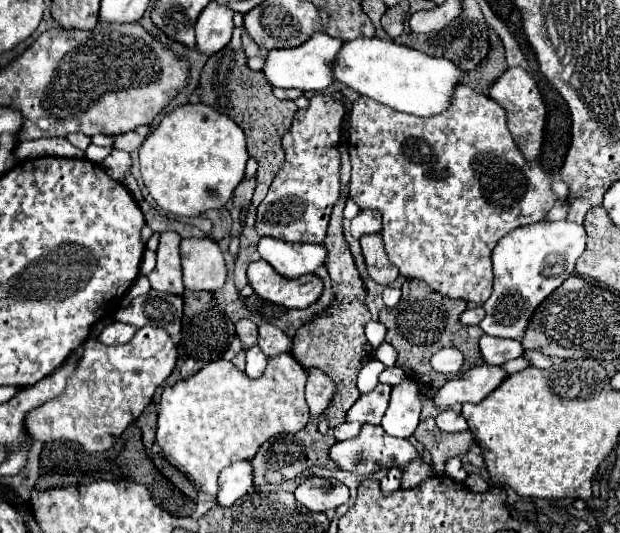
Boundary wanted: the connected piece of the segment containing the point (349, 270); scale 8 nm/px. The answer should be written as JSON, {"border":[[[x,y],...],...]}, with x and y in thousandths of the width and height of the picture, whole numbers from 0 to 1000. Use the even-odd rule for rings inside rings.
{"border":[[[548,368],[545,379],[539,383],[526,450],[523,450],[523,462],[529,469],[526,503],[529,503],[529,514],[535,525],[539,570],[523,578],[516,589],[510,589],[490,612],[484,612],[471,638],[474,672],[484,675],[484,683],[506,683],[510,690],[519,690],[519,698],[526,698],[542,720],[542,739],[523,773],[523,780],[532,784],[532,803],[542,803],[545,795],[558,792],[561,765],[581,747],[581,735],[574,728],[574,705],[584,690],[584,672],[590,672],[590,664],[600,664],[600,649],[594,645],[594,634],[587,627],[587,612],[597,604],[597,585],[594,585],[594,574],[587,570],[590,540],[574,507],[571,480],[561,465],[561,454],[552,439],[555,383],[558,383],[558,371]]]}

